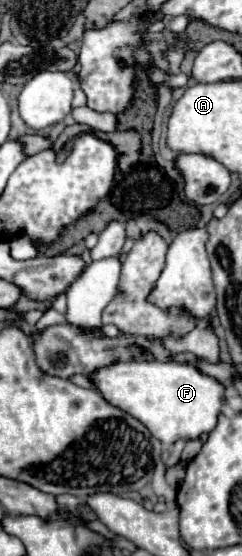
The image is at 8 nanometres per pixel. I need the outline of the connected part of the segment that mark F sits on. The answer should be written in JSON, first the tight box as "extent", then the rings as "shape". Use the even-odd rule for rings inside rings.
{"extent":[92,361,226,447],"shape":[[[122,361],[92,373],[92,381],[112,405],[144,423],[166,447],[178,439],[198,439],[202,433],[210,433],[222,413],[226,391],[226,385],[194,365],[160,361]]]}

